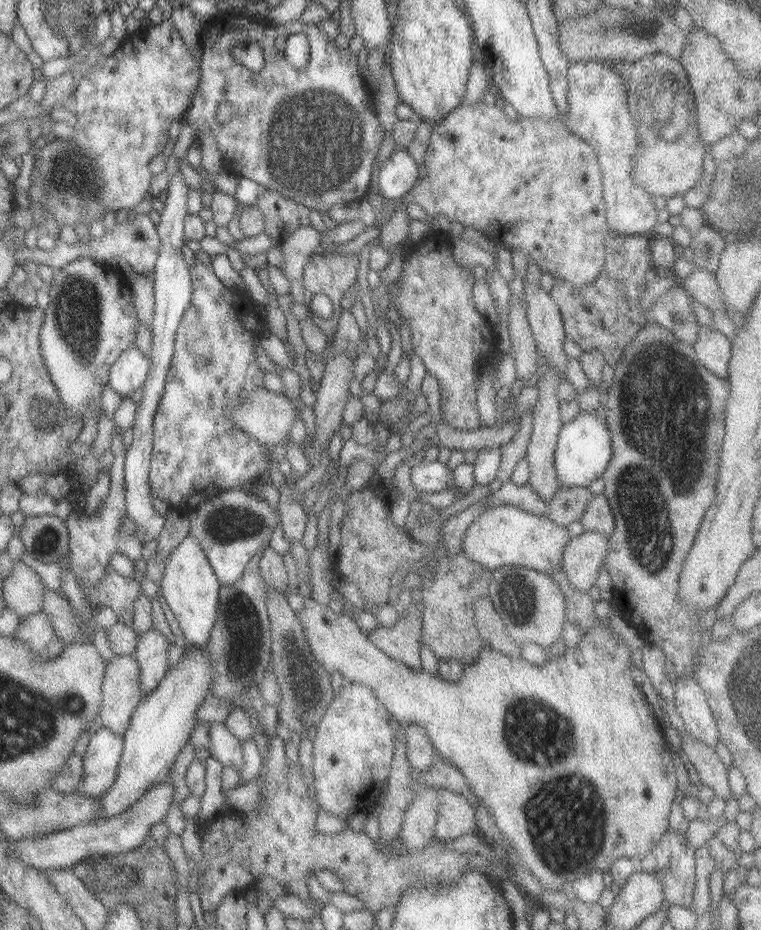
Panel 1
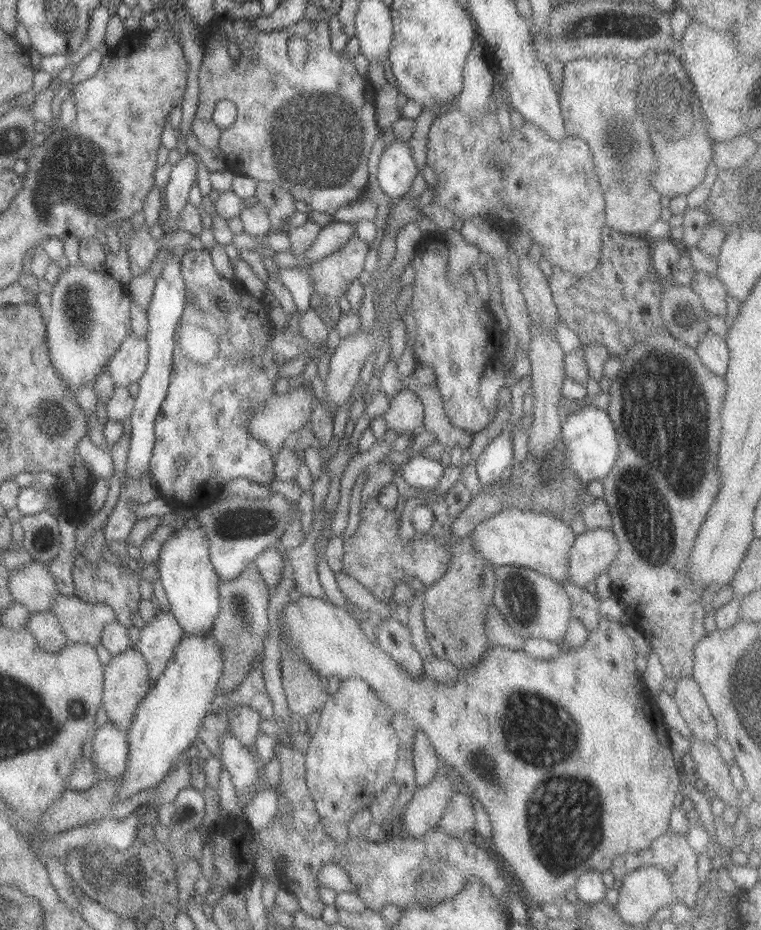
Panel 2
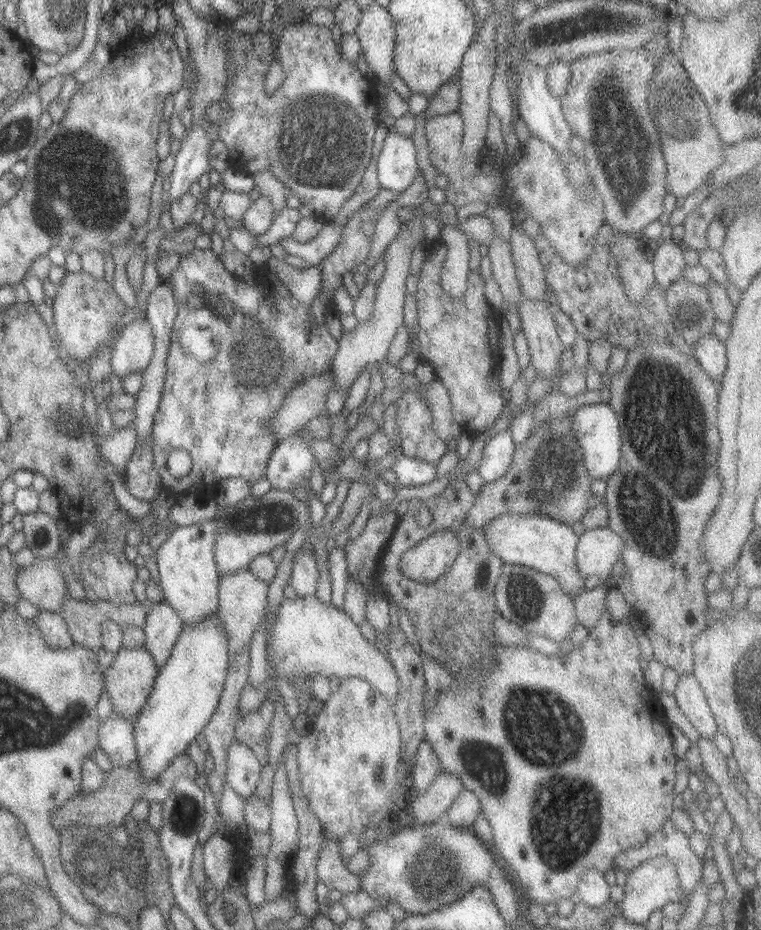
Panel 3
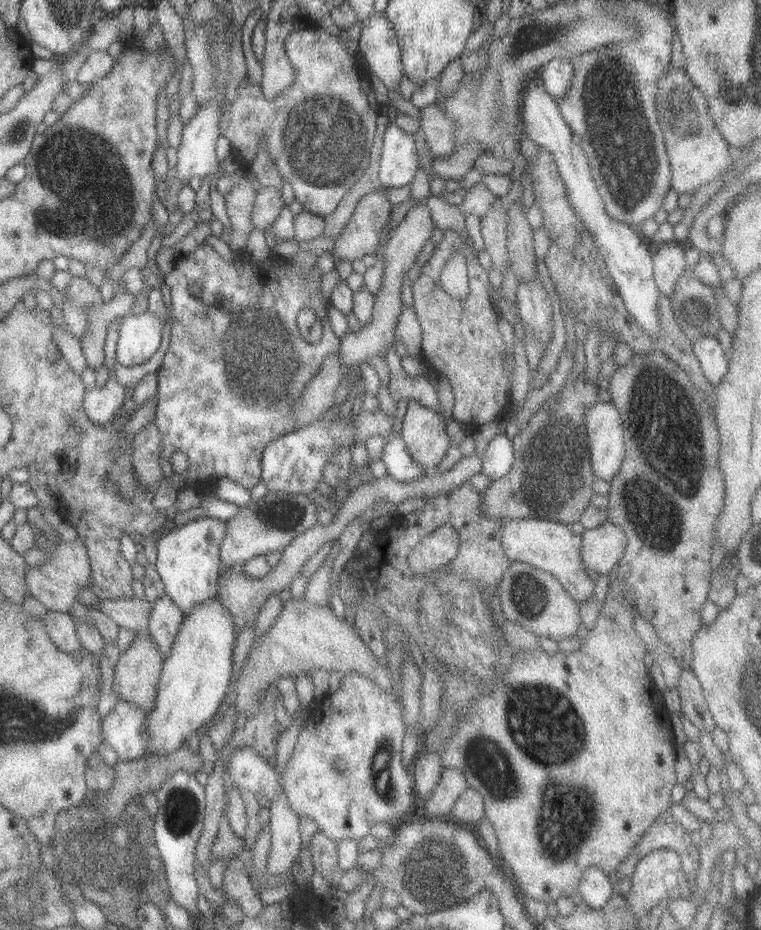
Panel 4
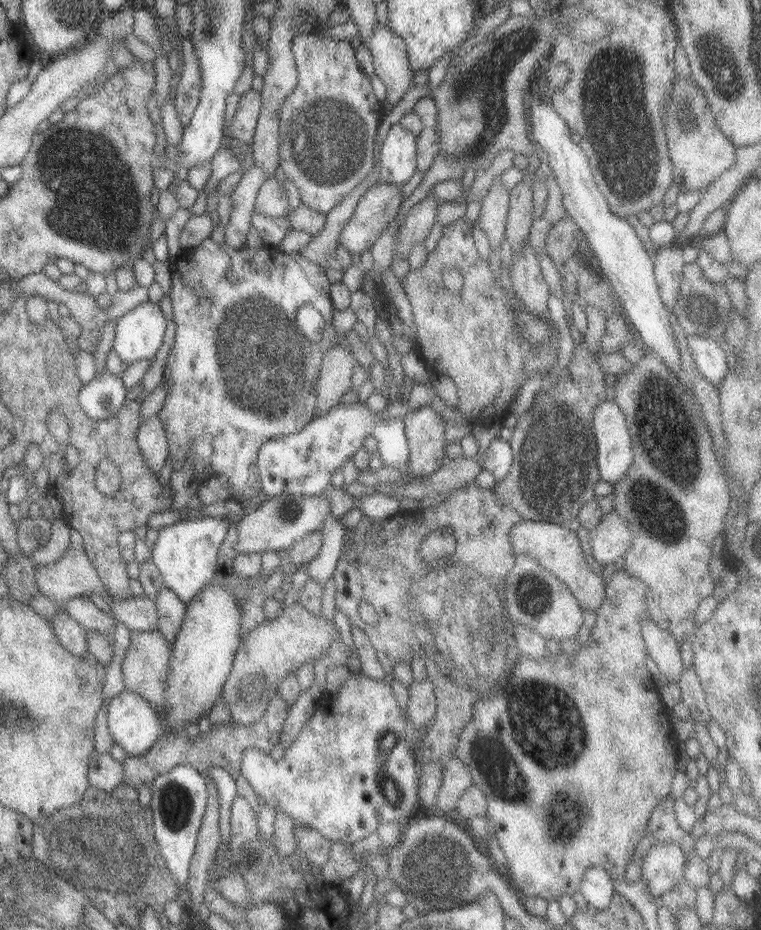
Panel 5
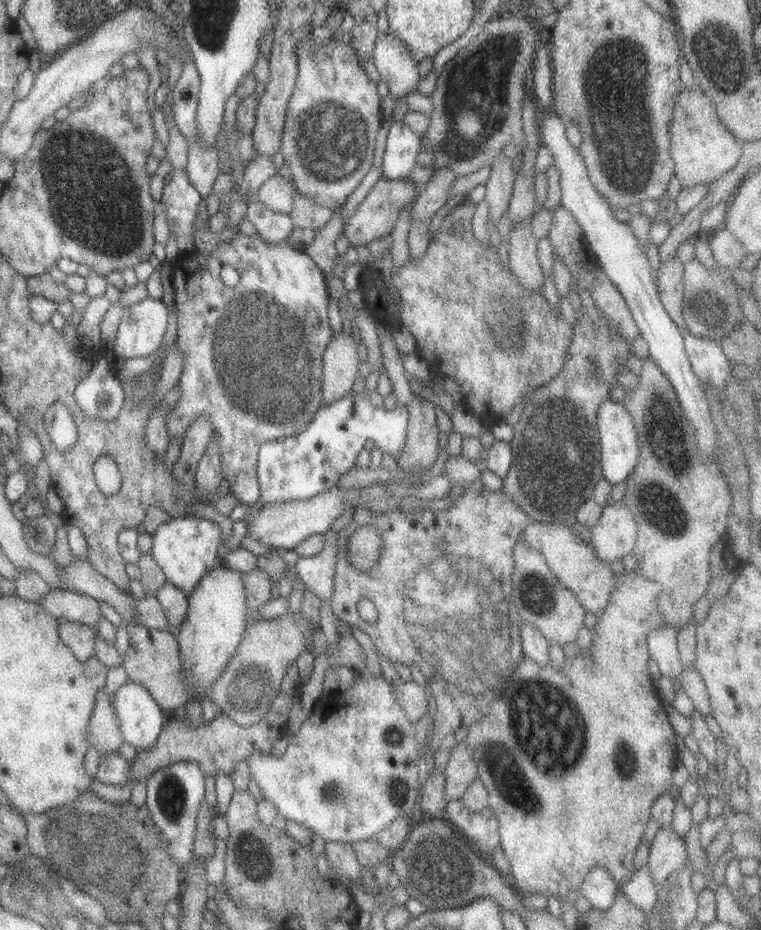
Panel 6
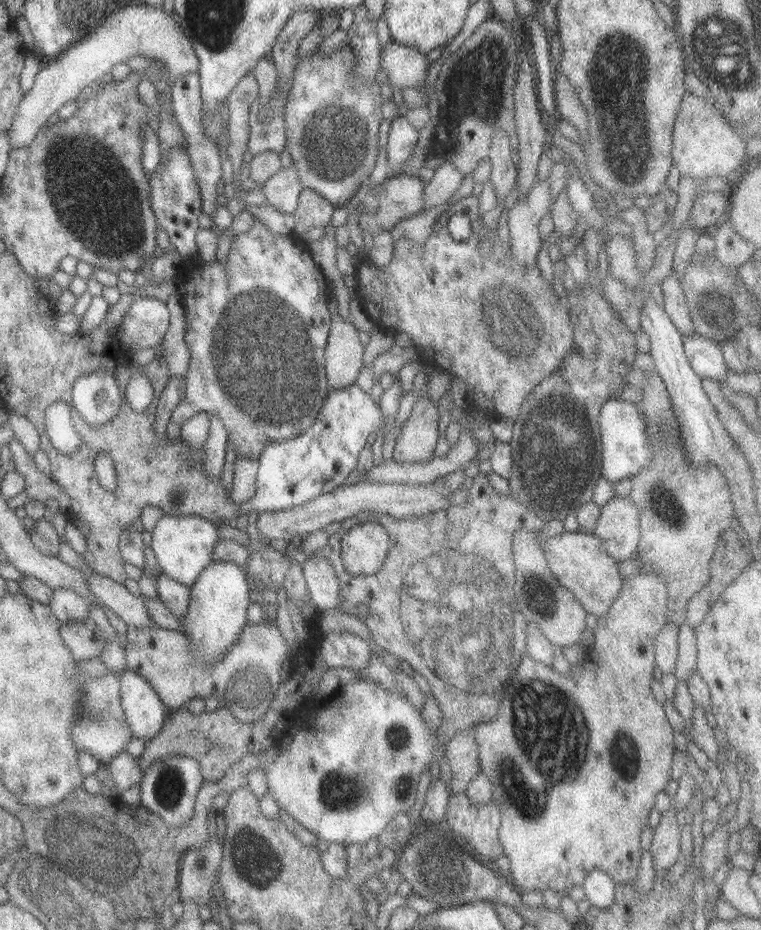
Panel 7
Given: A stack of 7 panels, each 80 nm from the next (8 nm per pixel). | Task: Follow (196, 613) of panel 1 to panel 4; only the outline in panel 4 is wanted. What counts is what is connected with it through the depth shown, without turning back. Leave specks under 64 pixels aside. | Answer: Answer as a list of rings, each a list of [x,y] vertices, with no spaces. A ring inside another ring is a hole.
[[[197,517],[170,528],[170,531],[162,534],[157,541],[154,569],[162,582],[164,594],[184,615],[197,604],[217,597],[218,576],[222,568],[218,550],[224,532],[224,521]]]

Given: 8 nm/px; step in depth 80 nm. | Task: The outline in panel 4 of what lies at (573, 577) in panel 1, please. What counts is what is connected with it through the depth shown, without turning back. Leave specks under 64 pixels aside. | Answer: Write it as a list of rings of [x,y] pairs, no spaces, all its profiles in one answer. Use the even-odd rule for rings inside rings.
[[[606,520],[603,524],[597,526],[597,528],[584,529],[579,534],[579,539],[580,549],[578,553],[586,571],[593,570],[595,574],[599,575],[612,574],[624,553],[626,545],[626,536],[623,534],[622,529]]]

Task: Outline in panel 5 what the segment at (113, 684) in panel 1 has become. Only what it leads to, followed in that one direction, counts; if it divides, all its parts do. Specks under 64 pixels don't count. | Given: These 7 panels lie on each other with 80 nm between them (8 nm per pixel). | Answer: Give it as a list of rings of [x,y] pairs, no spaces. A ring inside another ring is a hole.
[[[130,631],[130,644],[127,647],[123,660],[121,660],[121,676],[123,676],[124,690],[129,690],[139,695],[147,705],[160,714],[165,708],[165,675],[167,674],[168,660],[171,654],[170,646],[163,640],[160,632],[151,631]]]

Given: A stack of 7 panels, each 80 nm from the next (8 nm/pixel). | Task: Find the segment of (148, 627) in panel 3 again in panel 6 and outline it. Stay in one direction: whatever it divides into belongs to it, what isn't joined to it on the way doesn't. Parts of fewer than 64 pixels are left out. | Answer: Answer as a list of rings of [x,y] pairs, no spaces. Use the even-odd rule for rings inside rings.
[[[165,581],[163,586],[155,591],[154,597],[158,600],[165,622],[168,624],[166,631],[175,635],[180,630],[181,621],[186,613],[187,596]]]

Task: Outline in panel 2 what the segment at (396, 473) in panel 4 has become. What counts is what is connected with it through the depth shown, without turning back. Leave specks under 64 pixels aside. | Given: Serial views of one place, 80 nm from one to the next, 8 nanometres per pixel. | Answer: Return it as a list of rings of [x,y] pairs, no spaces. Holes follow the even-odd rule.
[[[418,459],[407,461],[400,467],[404,482],[418,491],[427,491],[435,488],[435,484],[441,478],[443,465],[433,459]]]

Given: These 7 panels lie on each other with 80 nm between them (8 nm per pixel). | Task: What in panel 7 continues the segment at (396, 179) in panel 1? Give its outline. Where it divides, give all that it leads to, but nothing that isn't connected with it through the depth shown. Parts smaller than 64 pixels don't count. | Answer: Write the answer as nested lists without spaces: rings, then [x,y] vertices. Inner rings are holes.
[[[403,116],[392,119],[385,148],[388,176],[404,174],[404,164],[411,158],[417,139],[418,131]]]

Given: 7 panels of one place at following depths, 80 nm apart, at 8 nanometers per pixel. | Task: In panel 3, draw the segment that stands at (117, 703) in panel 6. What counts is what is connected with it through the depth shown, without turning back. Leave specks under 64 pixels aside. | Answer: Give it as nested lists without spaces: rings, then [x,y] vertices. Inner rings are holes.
[[[112,713],[100,722],[97,735],[97,749],[109,759],[113,768],[125,768],[137,758],[133,721]]]

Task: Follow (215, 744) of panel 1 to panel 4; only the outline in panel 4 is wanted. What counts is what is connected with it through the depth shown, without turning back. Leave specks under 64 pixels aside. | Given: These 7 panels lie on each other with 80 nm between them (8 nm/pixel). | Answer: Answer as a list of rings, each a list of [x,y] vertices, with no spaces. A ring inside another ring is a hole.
[[[355,672],[343,675],[340,682],[339,688],[328,693],[323,704],[319,704],[321,714],[311,718],[307,726],[301,726],[291,756],[281,772],[275,771],[268,760],[248,747],[241,747],[231,754],[225,772],[234,789],[244,788],[252,792],[264,804],[270,804],[270,800],[283,791],[289,808],[299,818],[308,816],[311,822],[315,822],[318,832],[330,840],[336,843],[345,839],[359,842],[369,834],[371,824],[398,820],[399,816],[415,808],[418,799],[412,789],[411,766],[403,767],[401,763],[404,725],[400,706],[393,694],[383,692],[372,680]]]

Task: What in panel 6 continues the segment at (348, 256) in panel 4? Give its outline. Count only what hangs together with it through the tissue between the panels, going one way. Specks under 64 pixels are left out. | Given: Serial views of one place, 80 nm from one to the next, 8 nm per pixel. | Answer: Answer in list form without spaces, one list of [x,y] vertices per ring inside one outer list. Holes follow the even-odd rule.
[[[408,178],[401,180],[377,179],[373,187],[367,192],[366,197],[359,202],[355,212],[346,219],[342,232],[349,246],[353,249],[358,246],[366,247],[367,243],[388,235],[404,204],[413,201],[417,190],[418,188],[411,184]]]

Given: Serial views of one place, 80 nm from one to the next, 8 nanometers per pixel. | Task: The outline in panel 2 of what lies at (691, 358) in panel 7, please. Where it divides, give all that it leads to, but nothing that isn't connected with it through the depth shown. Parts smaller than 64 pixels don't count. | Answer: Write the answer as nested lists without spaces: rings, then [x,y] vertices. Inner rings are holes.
[[[707,330],[694,347],[699,363],[715,376],[723,377],[728,362],[726,342],[723,338]]]

